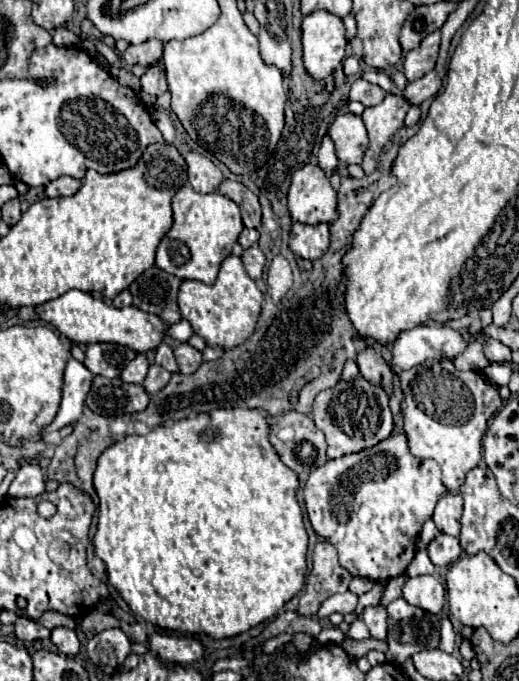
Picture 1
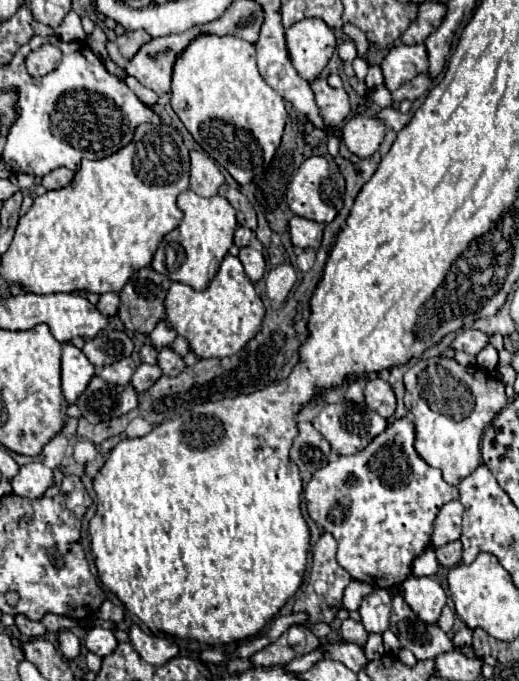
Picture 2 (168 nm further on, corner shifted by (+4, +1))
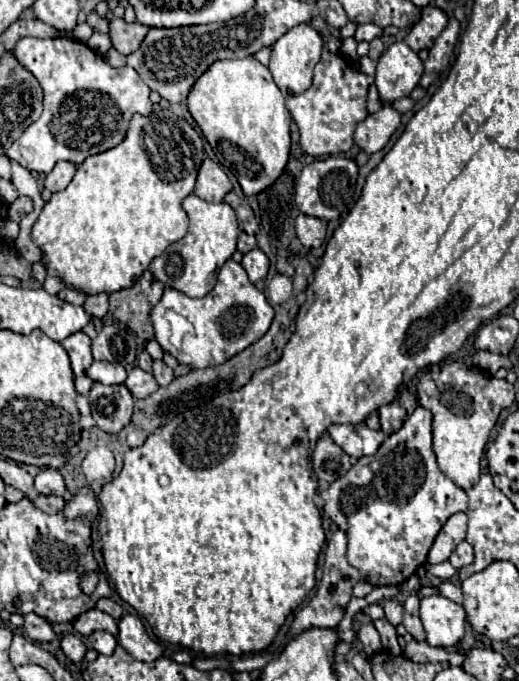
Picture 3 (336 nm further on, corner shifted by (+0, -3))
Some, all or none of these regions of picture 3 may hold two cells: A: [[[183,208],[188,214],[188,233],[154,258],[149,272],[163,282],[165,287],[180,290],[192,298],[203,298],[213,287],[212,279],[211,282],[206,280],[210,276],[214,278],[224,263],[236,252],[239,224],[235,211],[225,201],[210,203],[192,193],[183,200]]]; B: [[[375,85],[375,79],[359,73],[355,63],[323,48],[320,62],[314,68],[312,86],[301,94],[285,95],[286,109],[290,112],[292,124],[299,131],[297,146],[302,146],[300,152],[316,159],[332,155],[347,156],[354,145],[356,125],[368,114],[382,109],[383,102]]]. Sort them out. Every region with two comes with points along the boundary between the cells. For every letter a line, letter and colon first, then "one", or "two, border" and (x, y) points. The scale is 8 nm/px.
A: one
B: two, border (374, 83), (367, 88), (366, 92), (365, 108), (369, 113)

